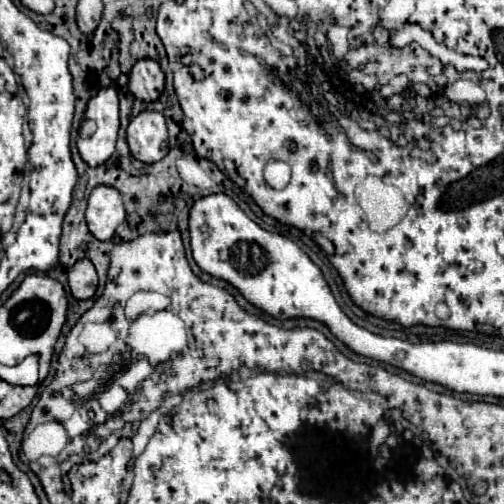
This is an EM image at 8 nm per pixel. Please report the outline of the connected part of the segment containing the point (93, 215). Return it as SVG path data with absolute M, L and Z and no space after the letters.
M96 185L88 197L86 209L86 223L90 233L100 241L108 241L124 217L126 211L120 191L110 185Z

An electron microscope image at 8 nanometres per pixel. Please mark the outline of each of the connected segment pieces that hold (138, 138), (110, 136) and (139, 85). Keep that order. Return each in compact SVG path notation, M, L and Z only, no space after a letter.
M142 111L128 125L128 145L142 163L156 163L168 153L166 119L158 111Z
M104 87L104 91L98 91L86 105L86 119L96 121L98 129L88 139L78 139L78 151L82 159L90 165L102 165L108 161L116 147L118 137L118 95L114 87Z
M154 59L136 61L136 65L130 71L128 89L136 99L140 99L144 103L156 101L160 97L160 93L164 91L164 73L162 73L158 61L154 61Z

